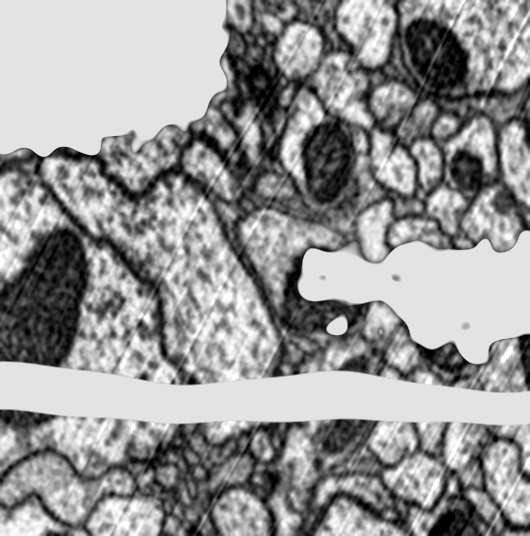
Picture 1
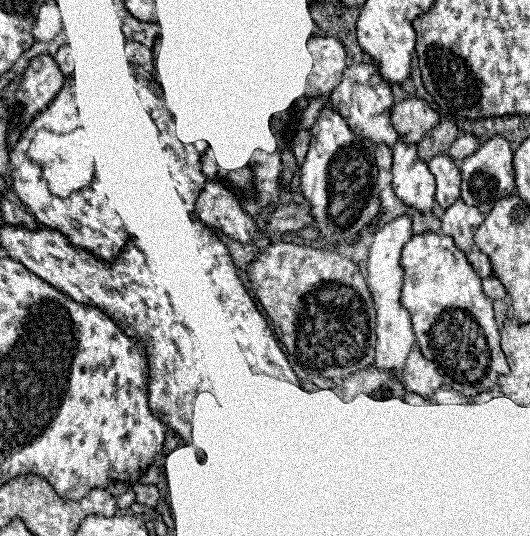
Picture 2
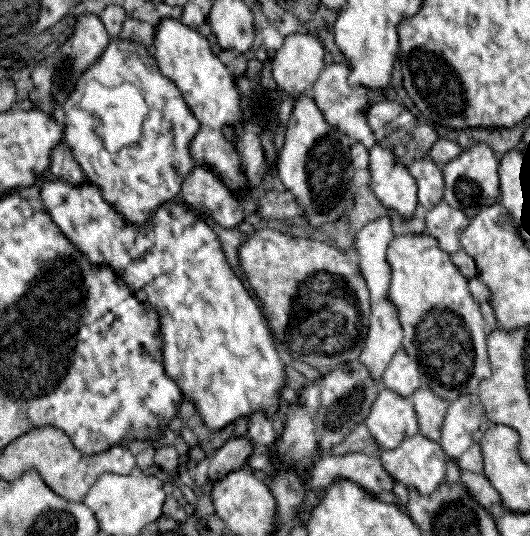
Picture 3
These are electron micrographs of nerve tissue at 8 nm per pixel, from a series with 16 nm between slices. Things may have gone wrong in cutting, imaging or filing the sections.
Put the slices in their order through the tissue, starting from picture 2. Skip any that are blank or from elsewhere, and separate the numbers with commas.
2, 1, 3

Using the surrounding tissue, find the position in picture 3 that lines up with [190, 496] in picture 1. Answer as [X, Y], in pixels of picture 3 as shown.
[190, 478]

